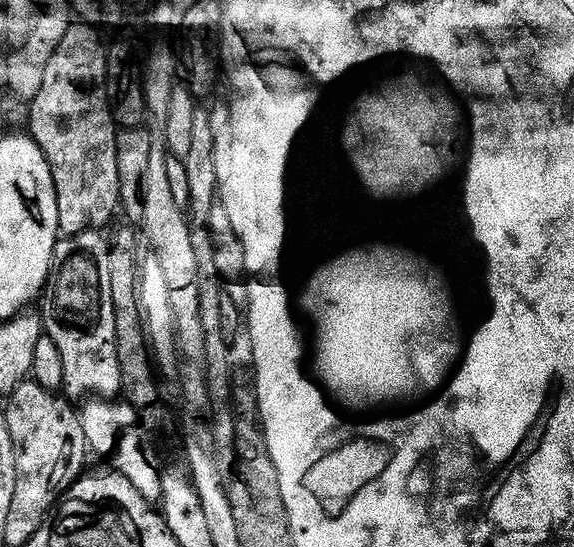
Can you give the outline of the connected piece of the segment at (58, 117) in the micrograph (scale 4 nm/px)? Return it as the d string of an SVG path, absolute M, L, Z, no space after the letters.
M82 18L67 25L65 34L61 34L61 42L57 42L57 50L53 50L53 54L49 54L49 62L45 62L41 87L29 101L31 113L27 116L26 127L29 135L37 142L41 154L45 154L45 162L49 162L57 198L57 222L59 231L64 236L72 236L90 228L106 229L106 224L110 222L115 208L117 212L117 205L120 203L115 141L117 125L107 101L108 49L95 27L94 23Z

